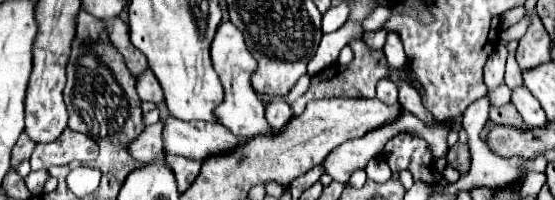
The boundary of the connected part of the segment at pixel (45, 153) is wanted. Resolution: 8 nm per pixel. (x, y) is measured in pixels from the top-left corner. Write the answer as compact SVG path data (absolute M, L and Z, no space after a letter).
M66 129L60 135L60 139L36 145L30 157L30 165L32 171L36 171L36 169L50 169L54 165L68 165L70 161L88 163L94 161L96 157L98 157L98 145L94 139Z

